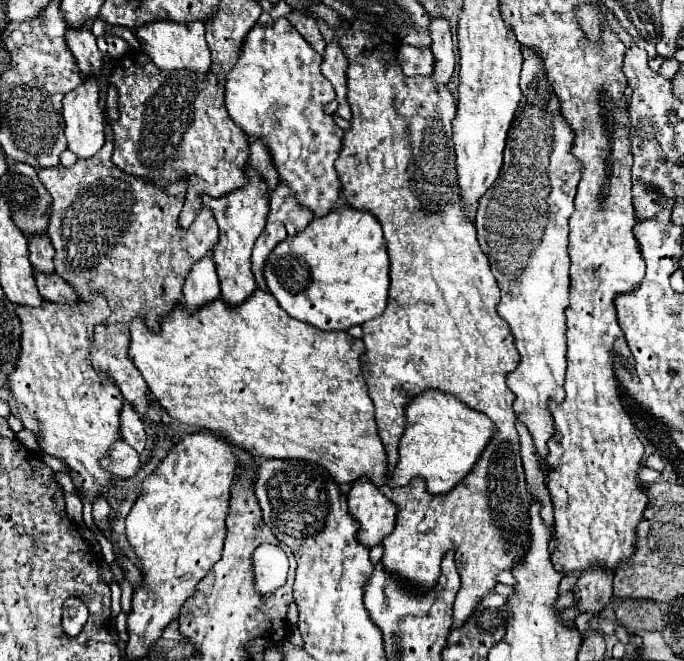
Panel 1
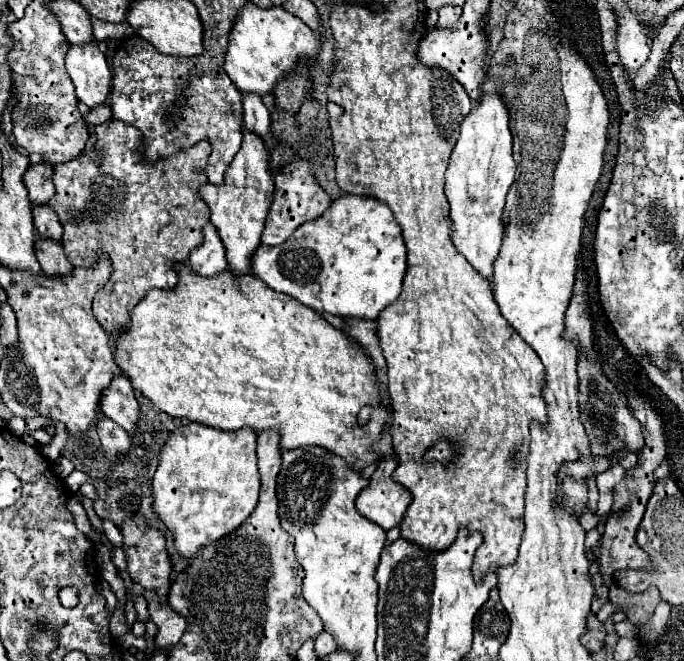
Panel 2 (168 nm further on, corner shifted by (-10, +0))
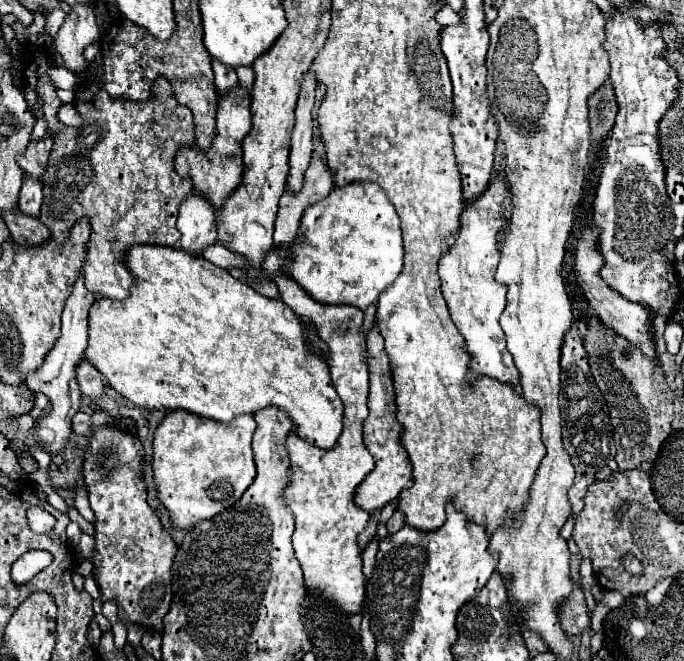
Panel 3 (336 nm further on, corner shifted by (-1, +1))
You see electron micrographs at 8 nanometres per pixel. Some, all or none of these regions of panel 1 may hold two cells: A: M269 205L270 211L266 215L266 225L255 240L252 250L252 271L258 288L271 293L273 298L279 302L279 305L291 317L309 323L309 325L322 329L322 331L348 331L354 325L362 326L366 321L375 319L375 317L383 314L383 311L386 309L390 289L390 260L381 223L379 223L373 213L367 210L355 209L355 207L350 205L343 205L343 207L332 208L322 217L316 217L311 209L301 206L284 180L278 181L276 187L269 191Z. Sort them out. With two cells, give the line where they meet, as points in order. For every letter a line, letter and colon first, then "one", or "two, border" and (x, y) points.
A: two, border (314, 216), (301, 230), (282, 240), (264, 260), (261, 273), (268, 291)

